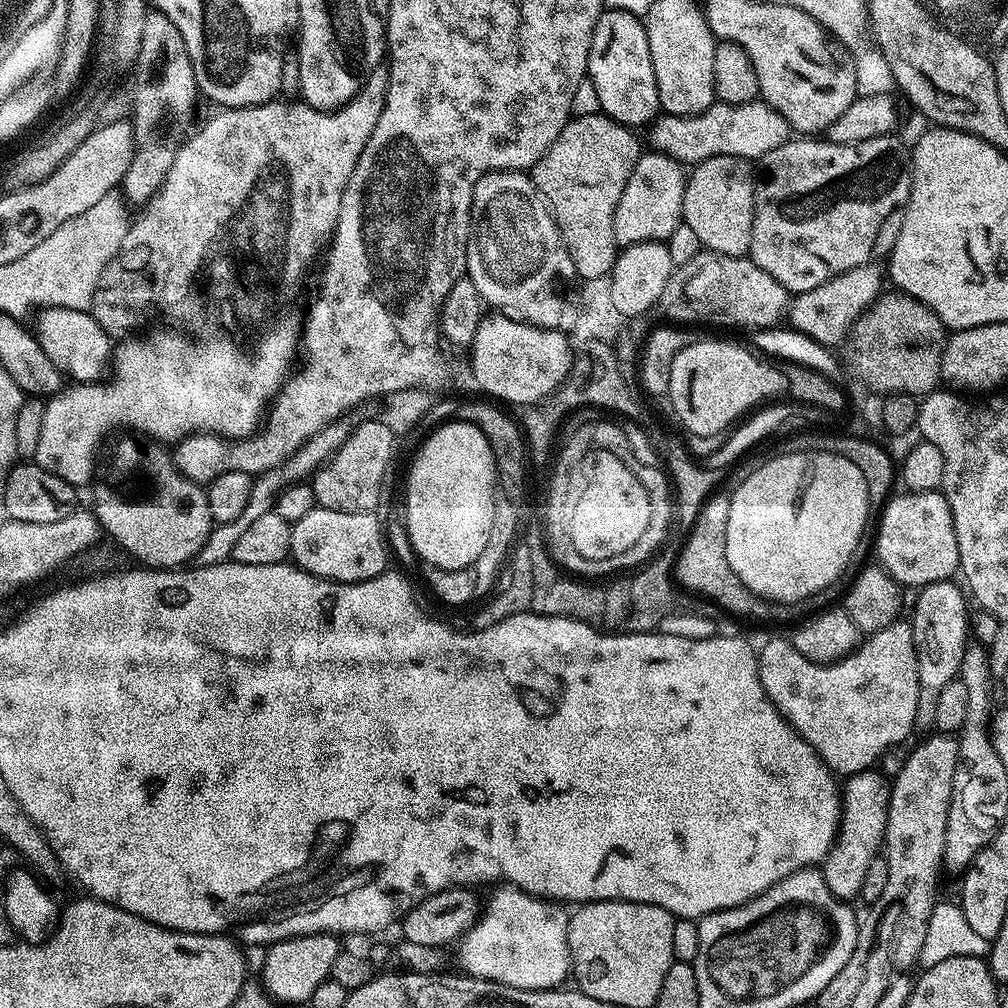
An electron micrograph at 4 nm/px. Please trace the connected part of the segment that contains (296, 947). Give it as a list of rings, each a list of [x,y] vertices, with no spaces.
[[[332,934],[319,936],[295,936],[289,940],[280,940],[277,944],[267,945],[264,956],[264,980],[262,987],[277,1005],[304,1004],[312,999],[314,990],[322,986],[324,980],[332,975],[334,958],[342,951],[337,937]]]

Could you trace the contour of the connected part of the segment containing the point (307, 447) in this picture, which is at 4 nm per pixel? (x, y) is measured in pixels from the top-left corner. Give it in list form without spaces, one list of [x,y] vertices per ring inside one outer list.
[[[341,418],[336,423],[326,426],[314,438],[307,440],[286,462],[282,462],[270,470],[259,473],[252,481],[250,499],[246,501],[246,507],[243,508],[242,514],[238,514],[238,518],[234,518],[234,522],[216,524],[213,527],[210,538],[206,538],[206,546],[202,546],[202,550],[200,551],[198,557],[199,563],[203,566],[214,566],[215,564],[223,564],[225,560],[232,559],[232,551],[235,544],[238,543],[238,537],[258,517],[275,509],[276,499],[280,491],[284,488],[289,488],[292,484],[307,481],[309,478],[315,476],[318,469],[342,446],[342,442],[346,442],[346,438],[353,430],[353,425],[351,423],[347,424],[348,422],[347,419]]]

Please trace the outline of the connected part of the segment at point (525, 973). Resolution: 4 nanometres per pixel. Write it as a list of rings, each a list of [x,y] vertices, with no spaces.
[[[496,886],[492,890],[488,901],[483,901],[478,919],[455,945],[459,971],[527,992],[561,987],[572,971],[572,956],[568,952],[569,909],[563,903],[531,896],[521,888]]]

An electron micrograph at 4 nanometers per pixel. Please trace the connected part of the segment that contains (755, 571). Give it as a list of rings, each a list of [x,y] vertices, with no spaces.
[[[785,450],[781,456],[776,456],[773,460],[768,460],[765,464],[758,465],[757,468],[754,469],[753,472],[733,490],[733,492],[730,492],[730,499],[728,502],[730,504],[730,523],[728,523],[729,541],[727,546],[729,548],[730,570],[734,570],[734,574],[738,574],[740,581],[742,581],[743,584],[745,584],[754,594],[764,596],[767,600],[773,601],[777,604],[798,604],[801,602],[808,602],[815,598],[819,592],[825,592],[826,589],[833,587],[833,585],[837,583],[835,580],[838,579],[844,571],[849,571],[854,550],[860,547],[860,540],[866,534],[867,528],[864,527],[867,526],[868,519],[870,519],[870,513],[868,511],[868,495],[866,494],[866,478],[862,478],[862,473],[859,472],[858,466],[854,466],[854,462],[849,462],[847,458],[842,458],[833,452],[794,452],[791,450]]]

